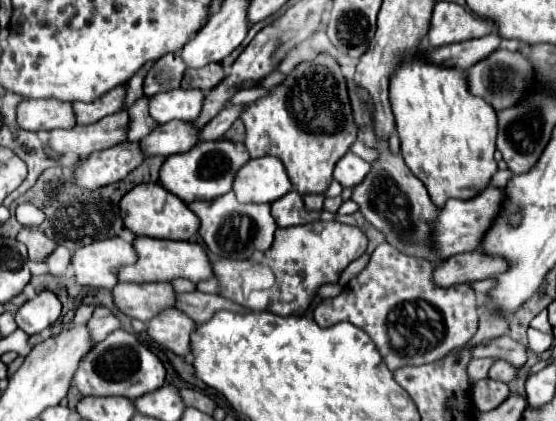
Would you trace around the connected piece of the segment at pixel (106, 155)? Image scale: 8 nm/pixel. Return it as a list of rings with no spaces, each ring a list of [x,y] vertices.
[[[121,142],[105,152],[93,152],[81,160],[73,172],[73,184],[85,190],[97,190],[101,186],[123,180],[131,170],[143,162],[137,142]]]

